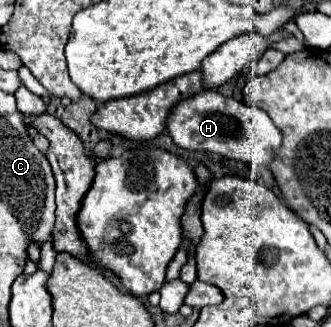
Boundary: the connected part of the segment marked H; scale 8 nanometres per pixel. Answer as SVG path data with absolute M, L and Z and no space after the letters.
M202 91L198 95L180 101L168 119L168 133L174 143L190 151L210 151L226 159L244 161L250 165L264 165L270 169L278 147L282 145L282 133L272 119L244 101L224 97L216 91Z

